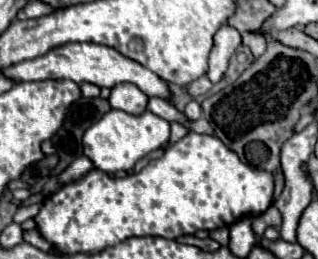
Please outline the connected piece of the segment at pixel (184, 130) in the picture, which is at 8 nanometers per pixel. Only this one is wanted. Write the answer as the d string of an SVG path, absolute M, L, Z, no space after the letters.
M174 121L172 123L172 135L170 135L170 141L168 141L168 145L174 145L176 141L180 141L182 137L186 137L190 133L190 129L184 125L184 123L178 123L178 121Z

